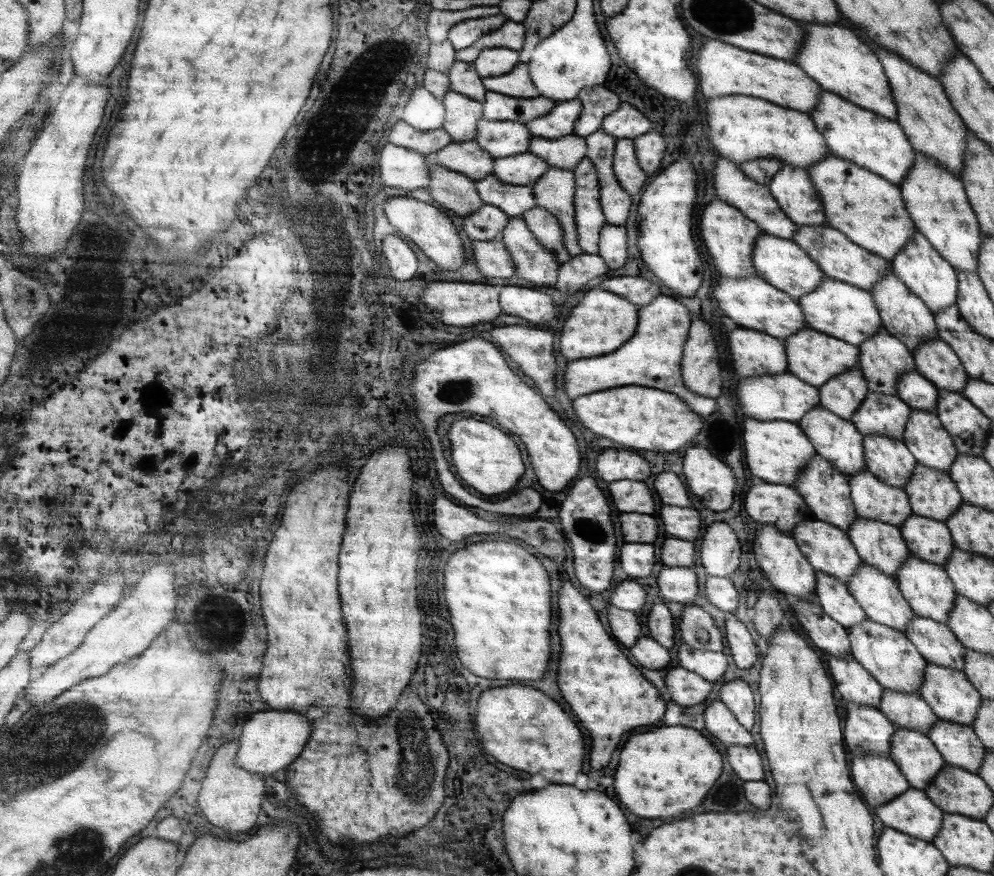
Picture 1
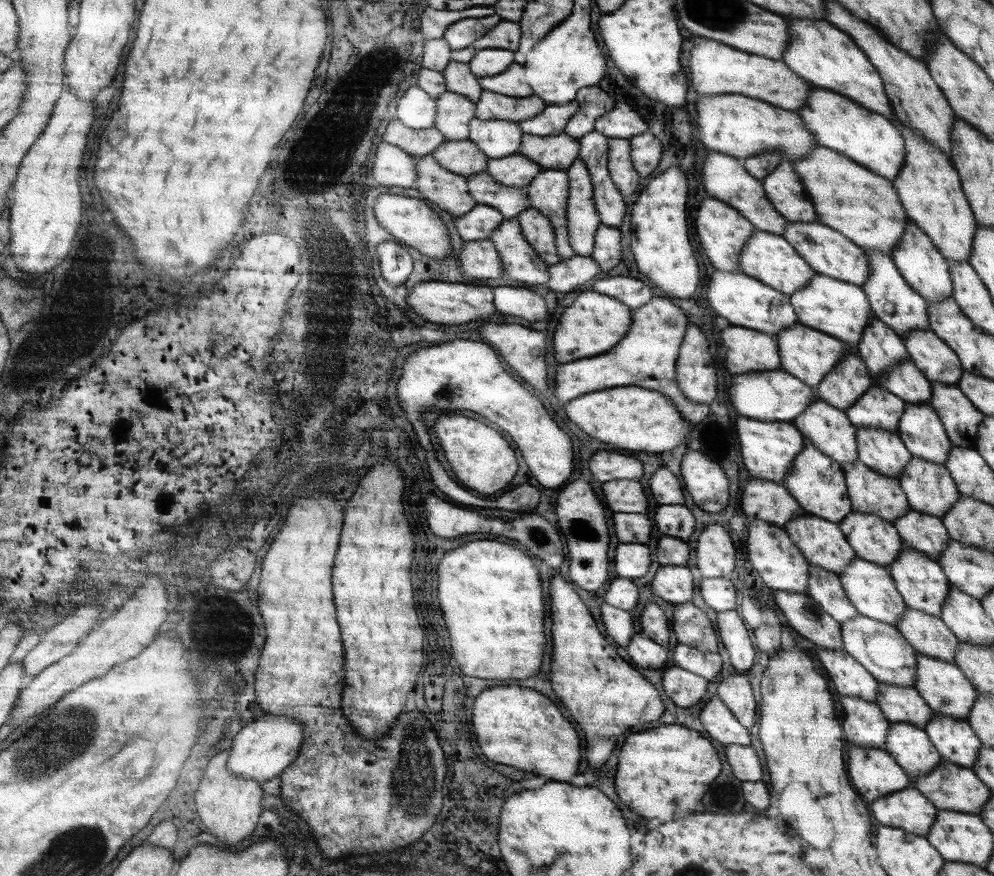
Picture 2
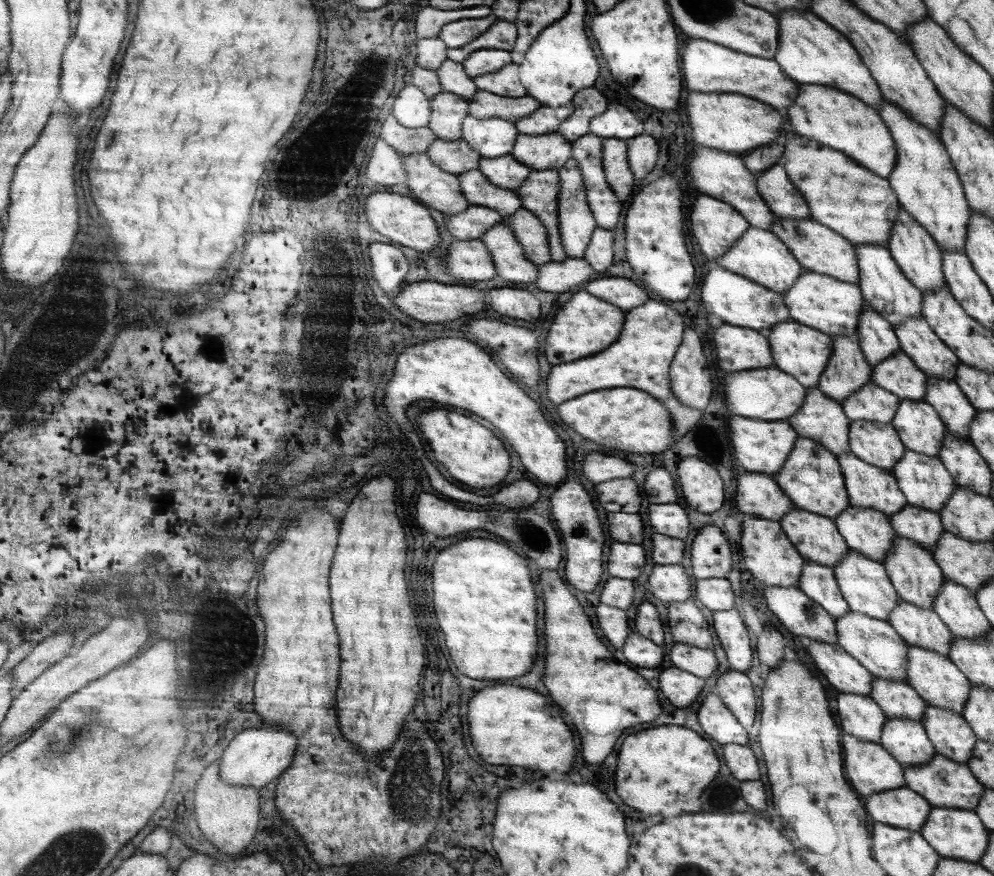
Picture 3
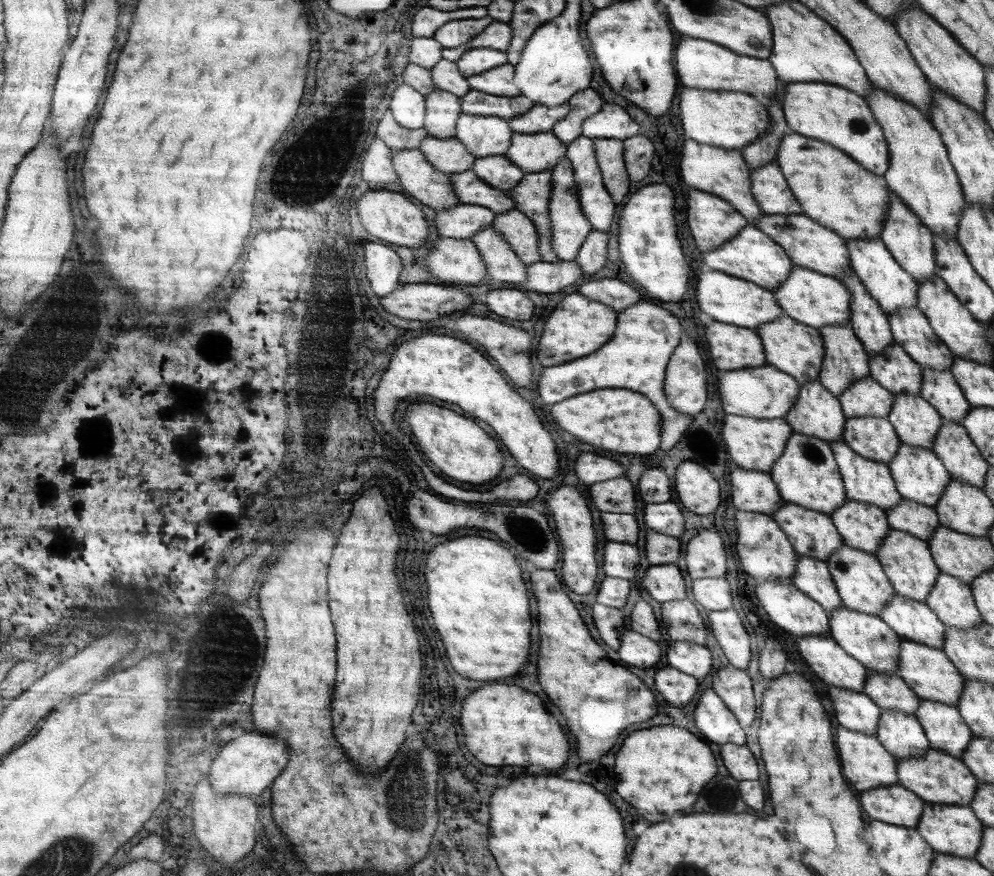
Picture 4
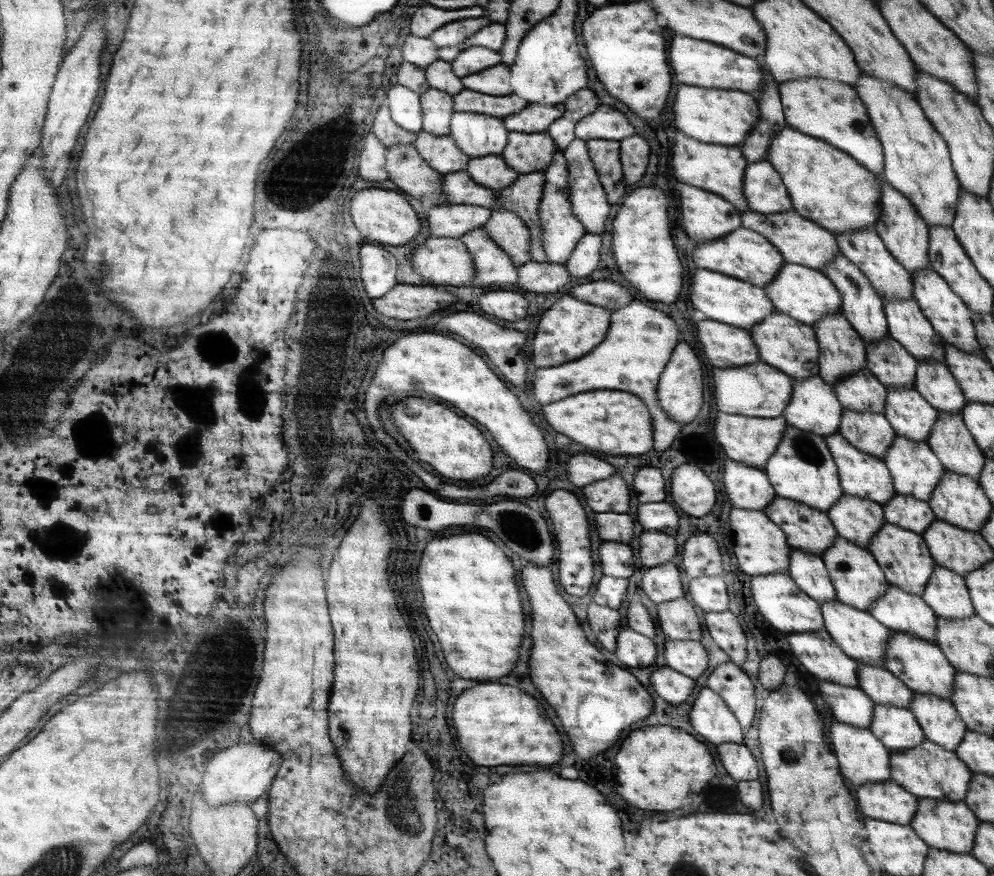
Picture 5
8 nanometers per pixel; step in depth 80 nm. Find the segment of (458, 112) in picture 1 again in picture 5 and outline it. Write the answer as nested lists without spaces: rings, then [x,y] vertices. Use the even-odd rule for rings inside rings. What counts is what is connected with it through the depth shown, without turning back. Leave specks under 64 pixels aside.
[[[429,89],[420,94],[423,126],[421,130],[433,136],[445,136],[451,130],[452,114],[455,111],[452,96],[449,93]]]

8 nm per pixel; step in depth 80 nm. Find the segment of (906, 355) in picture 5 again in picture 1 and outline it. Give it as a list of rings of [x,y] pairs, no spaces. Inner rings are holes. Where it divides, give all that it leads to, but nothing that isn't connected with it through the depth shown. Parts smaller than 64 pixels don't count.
[[[911,370],[899,377],[896,383],[896,396],[911,406],[911,411],[934,413],[939,400],[939,390],[932,381]]]

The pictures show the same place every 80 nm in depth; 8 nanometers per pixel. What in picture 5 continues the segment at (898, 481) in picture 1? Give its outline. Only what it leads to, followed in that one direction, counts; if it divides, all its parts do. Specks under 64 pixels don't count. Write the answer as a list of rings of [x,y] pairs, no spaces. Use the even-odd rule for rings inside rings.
[[[843,410],[838,432],[861,452],[882,458],[890,448],[896,433],[887,417],[881,413]]]

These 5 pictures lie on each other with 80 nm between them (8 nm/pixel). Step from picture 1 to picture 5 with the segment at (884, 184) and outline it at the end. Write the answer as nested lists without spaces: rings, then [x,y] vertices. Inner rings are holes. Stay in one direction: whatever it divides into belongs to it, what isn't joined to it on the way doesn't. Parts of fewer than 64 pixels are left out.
[[[785,128],[771,140],[765,160],[781,172],[781,180],[785,180],[789,196],[793,196],[793,211],[801,217],[814,221],[834,235],[875,228],[880,218],[880,180],[848,153],[824,140]]]

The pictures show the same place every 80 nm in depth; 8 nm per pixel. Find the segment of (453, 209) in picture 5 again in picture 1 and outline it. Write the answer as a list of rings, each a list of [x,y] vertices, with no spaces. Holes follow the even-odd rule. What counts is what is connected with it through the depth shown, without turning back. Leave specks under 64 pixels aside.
[[[484,204],[479,211],[463,218],[461,228],[471,240],[489,241],[499,236],[508,219],[496,206]]]

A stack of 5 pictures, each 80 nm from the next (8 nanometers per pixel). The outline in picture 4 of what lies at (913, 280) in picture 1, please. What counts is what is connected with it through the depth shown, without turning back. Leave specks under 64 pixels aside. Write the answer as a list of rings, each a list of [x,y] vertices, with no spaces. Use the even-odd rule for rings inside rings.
[[[890,195],[890,206],[888,207],[888,216],[884,223],[884,228],[880,232],[879,239],[886,246],[888,251],[897,261],[905,272],[921,284],[926,280],[931,280],[936,276],[937,260],[934,253],[934,234],[921,224],[916,214],[909,210],[903,201],[899,200],[895,195]]]

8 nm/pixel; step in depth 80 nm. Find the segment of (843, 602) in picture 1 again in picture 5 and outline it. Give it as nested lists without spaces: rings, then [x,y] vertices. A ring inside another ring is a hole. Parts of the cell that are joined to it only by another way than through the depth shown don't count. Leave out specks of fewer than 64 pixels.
[[[792,548],[786,573],[800,587],[801,592],[808,594],[820,605],[836,600],[835,586],[823,557]]]

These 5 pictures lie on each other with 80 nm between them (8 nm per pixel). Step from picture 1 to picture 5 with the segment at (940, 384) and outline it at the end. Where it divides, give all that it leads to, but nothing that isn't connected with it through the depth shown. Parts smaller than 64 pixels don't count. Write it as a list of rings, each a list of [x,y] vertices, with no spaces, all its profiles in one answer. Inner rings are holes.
[[[894,300],[884,303],[888,335],[902,345],[915,359],[936,360],[944,363],[942,337],[932,328],[931,322],[920,311],[915,300]]]

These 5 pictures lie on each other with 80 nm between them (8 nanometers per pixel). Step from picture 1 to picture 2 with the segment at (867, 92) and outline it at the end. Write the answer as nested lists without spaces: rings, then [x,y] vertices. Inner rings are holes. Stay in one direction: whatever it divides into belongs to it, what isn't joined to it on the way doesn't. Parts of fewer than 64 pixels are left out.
[[[789,18],[793,24],[793,44],[789,44],[789,52],[785,52],[785,64],[793,68],[793,72],[801,72],[809,84],[817,88],[828,89],[840,93],[849,100],[864,106],[871,112],[892,121],[895,113],[888,96],[886,95],[882,78],[876,68],[869,63],[868,56],[855,44],[854,40],[836,25],[827,20],[807,20],[806,18]]]

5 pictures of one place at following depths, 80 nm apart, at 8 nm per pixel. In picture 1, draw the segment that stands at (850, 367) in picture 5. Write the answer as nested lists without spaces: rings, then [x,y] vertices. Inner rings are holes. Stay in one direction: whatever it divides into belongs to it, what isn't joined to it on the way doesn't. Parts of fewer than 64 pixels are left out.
[[[853,366],[849,371],[835,375],[822,384],[819,394],[819,406],[845,421],[850,421],[853,413],[864,403],[865,396],[868,395],[868,385],[861,369]]]

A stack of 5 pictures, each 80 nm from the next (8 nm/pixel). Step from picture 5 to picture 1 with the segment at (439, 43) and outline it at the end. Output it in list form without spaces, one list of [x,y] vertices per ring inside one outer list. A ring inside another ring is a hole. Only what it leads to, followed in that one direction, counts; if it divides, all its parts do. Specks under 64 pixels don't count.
[[[493,16],[493,18],[479,18],[479,20],[459,22],[459,24],[455,24],[449,29],[447,40],[456,51],[467,48],[475,40],[479,40],[481,34],[489,34],[489,32],[497,30],[505,20],[507,20],[505,16]]]

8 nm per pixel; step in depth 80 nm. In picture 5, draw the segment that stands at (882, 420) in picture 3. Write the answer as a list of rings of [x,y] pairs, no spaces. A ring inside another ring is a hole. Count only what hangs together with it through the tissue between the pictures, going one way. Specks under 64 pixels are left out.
[[[862,368],[841,379],[833,389],[843,410],[853,410],[857,413],[884,412],[887,388],[867,368]]]

